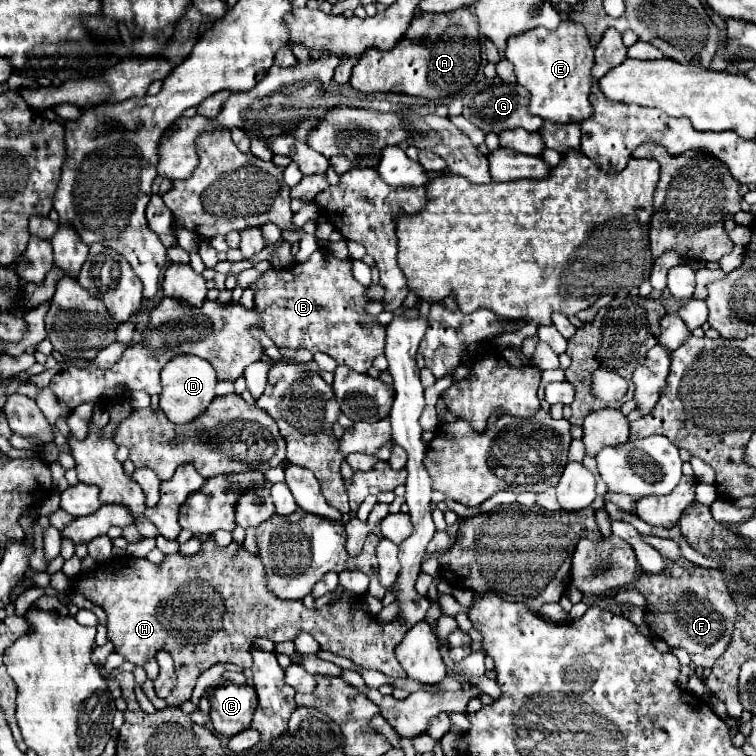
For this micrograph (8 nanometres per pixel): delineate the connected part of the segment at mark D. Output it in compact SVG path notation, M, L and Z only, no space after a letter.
M181 355L163 367L161 383L163 383L163 391L159 395L161 397L161 411L167 415L167 419L171 423L183 425L183 423L195 421L201 413L207 411L211 399L215 397L217 377L215 377L215 369L205 359L199 359L193 355Z

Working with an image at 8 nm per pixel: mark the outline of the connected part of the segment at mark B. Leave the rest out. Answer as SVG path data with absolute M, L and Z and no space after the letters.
M317 249L307 261L289 269L271 267L253 285L255 311L261 315L263 331L277 347L323 351L339 365L365 373L385 349L385 329L365 313L366 288L353 279L351 259L337 259L327 249Z

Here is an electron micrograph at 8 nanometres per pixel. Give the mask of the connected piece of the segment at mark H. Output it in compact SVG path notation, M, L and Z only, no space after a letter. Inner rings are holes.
M207 539L201 553L193 557L183 557L181 553L167 555L159 565L127 555L115 557L105 565L97 565L91 573L75 577L71 591L81 593L85 599L99 605L107 613L109 639L115 645L115 653L123 655L127 661L143 667L145 661L157 651L167 651L173 657L177 673L173 695L179 695L179 701L189 701L195 679L217 663L235 663L247 669L251 643L257 637L271 641L291 641L303 631L311 633L323 651L347 657L363 669L375 669L393 679L407 677L395 659L395 647L401 643L407 631L401 621L393 619L391 623L383 625L379 619L365 613L361 597L353 597L353 593L343 593L341 603L335 603L331 609L307 609L301 601L277 601L277 597L265 589L265 569L259 555L251 555L243 545L237 543L231 543L227 549L219 549L213 539Z

